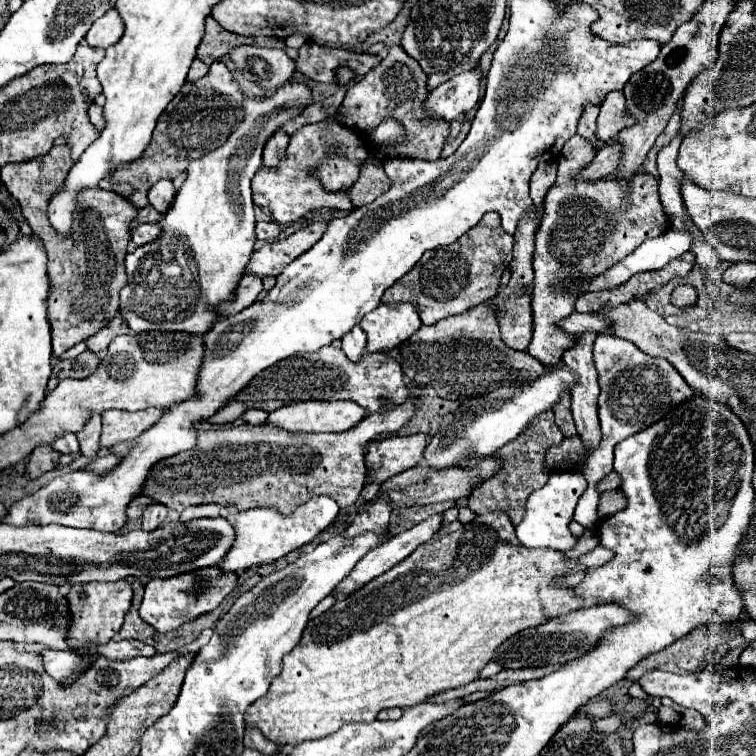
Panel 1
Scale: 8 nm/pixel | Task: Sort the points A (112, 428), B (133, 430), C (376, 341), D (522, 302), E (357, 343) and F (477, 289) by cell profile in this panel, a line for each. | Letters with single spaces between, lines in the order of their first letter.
A B
C
D
E
F

